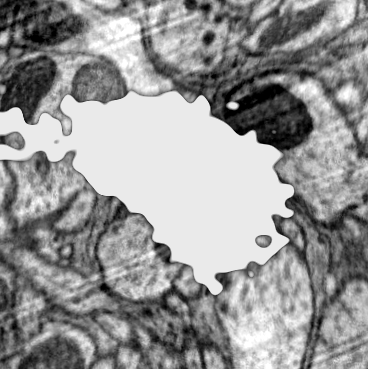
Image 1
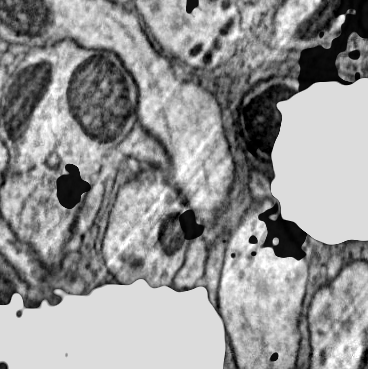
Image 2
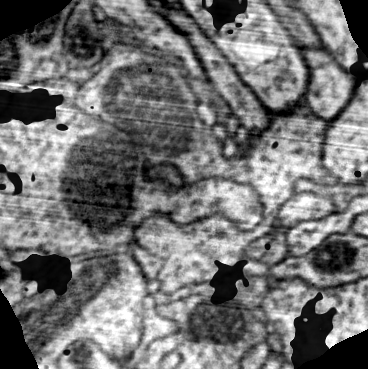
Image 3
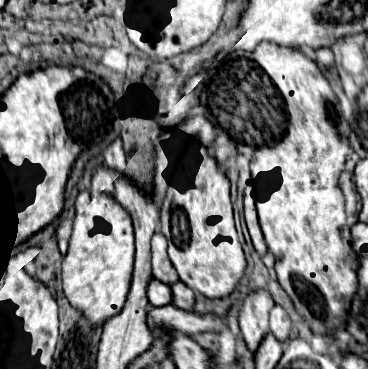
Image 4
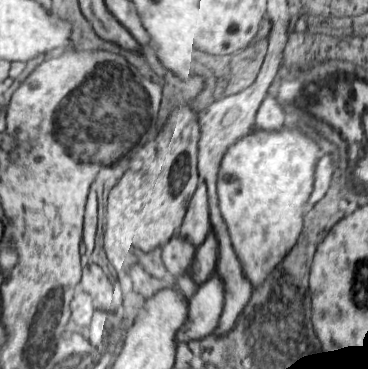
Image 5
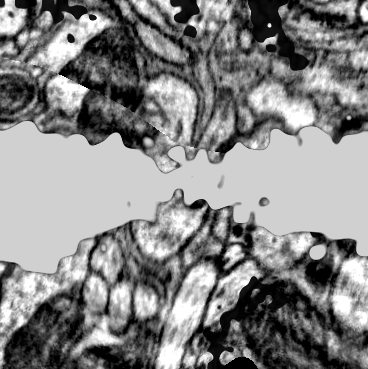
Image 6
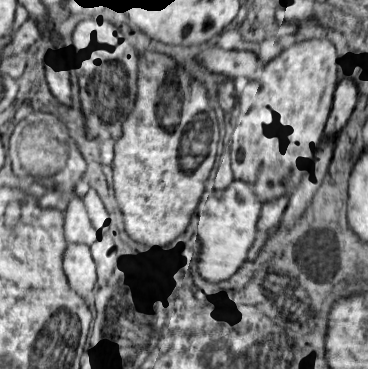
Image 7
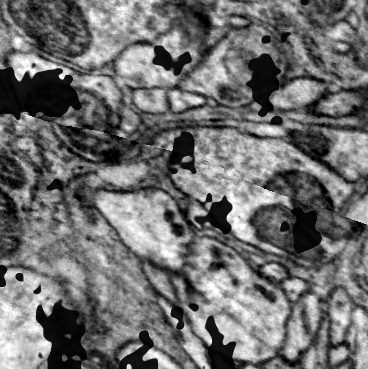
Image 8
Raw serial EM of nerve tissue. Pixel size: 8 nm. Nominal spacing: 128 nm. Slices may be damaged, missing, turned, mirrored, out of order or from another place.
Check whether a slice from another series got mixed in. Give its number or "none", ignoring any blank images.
3

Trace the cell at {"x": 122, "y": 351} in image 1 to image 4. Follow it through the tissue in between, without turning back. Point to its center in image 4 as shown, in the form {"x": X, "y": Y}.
{"x": 254, "y": 323}

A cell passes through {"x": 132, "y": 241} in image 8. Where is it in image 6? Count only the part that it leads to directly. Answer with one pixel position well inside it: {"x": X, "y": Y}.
{"x": 183, "y": 324}

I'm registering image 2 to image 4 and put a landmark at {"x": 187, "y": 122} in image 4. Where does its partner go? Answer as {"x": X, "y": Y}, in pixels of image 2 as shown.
{"x": 158, "y": 123}

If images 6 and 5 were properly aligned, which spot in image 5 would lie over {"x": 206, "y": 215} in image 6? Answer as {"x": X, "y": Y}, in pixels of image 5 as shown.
{"x": 192, "y": 185}

